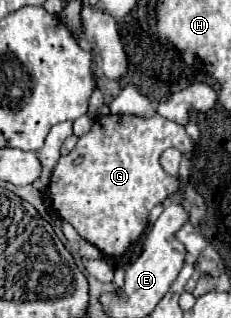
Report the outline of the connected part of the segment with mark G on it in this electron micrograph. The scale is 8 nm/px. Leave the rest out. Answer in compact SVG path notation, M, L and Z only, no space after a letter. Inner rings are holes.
M158 113L154 117L136 117L136 115L96 117L92 129L78 139L76 147L66 157L60 157L60 161L52 171L50 195L56 211L60 213L60 217L72 223L72 227L80 233L80 237L96 245L104 255L112 257L124 255L130 249L130 245L142 237L148 225L150 209L162 203L172 193L176 193L180 187L178 177L168 175L160 165L160 155L170 147L178 147L184 153L184 157L192 157L196 143L188 137L184 125L168 121ZM74 157L82 157L82 163L74 165L72 163Z

